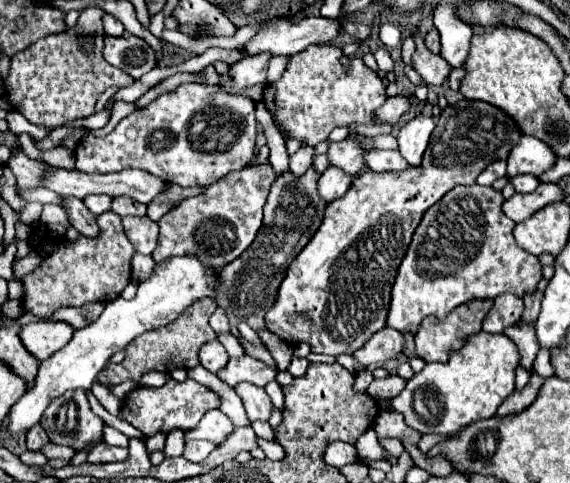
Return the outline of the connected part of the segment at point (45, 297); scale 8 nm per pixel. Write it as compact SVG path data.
M105 212L97 216L101 234L99 238L85 238L71 242L67 238L55 238L59 248L45 256L39 268L29 272L23 280L25 296L23 308L39 316L41 320L49 320L57 308L63 306L83 306L87 302L111 302L115 300L123 288L131 282L131 256L135 248L123 232L121 216L115 212Z

